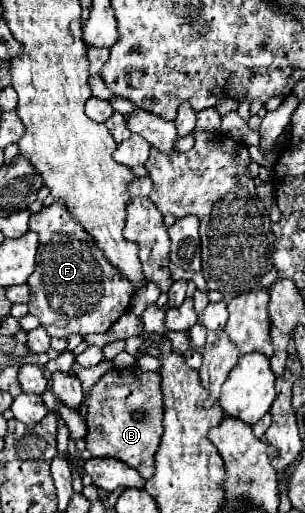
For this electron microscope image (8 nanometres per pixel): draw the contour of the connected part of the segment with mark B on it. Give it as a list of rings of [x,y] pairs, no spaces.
[[[138,366],[114,368],[90,390],[88,402],[88,434],[86,448],[92,456],[110,456],[138,470],[144,480],[154,476],[154,454],[162,438],[164,402],[160,390],[160,374],[144,372]]]

